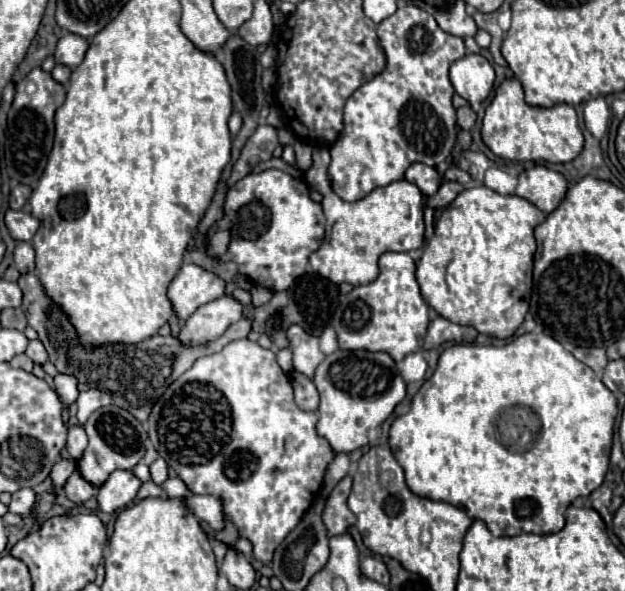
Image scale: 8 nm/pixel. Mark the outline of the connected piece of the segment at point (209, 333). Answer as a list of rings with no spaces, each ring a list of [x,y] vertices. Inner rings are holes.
[[[220,297],[202,305],[180,329],[182,347],[198,347],[218,339],[232,323],[242,319],[242,305],[232,297]]]

